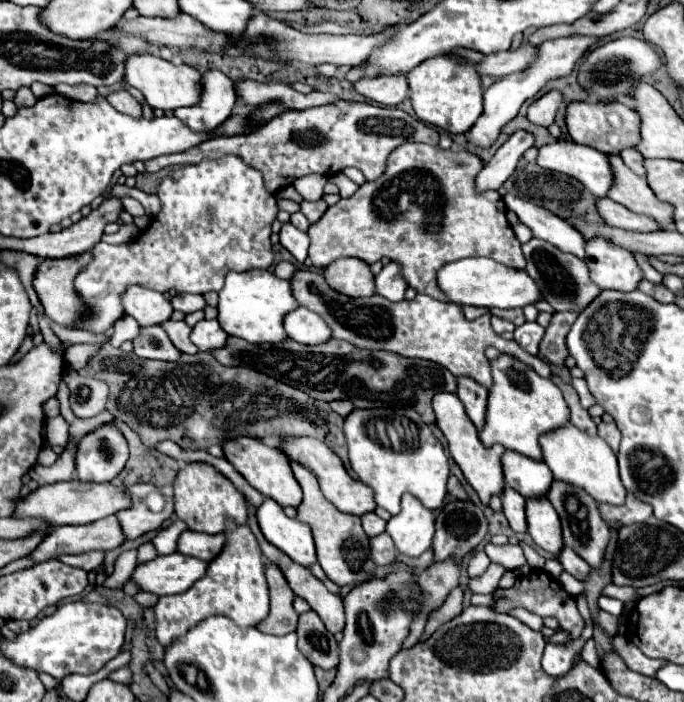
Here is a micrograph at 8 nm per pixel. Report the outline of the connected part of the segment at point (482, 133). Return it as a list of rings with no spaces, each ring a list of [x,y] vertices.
[[[577,36],[577,38],[555,38],[555,40],[549,40],[545,44],[539,46],[539,54],[537,58],[521,72],[515,72],[515,74],[509,74],[505,76],[503,80],[495,82],[489,86],[489,90],[483,94],[485,98],[485,110],[483,114],[479,116],[479,120],[473,124],[473,128],[465,134],[467,140],[475,146],[481,146],[481,148],[487,148],[491,146],[499,132],[501,132],[501,126],[505,126],[507,122],[511,122],[521,104],[527,100],[527,98],[533,98],[549,80],[555,80],[555,78],[563,78],[563,76],[569,76],[575,68],[575,64],[581,60],[581,56],[599,42],[599,38],[593,38],[593,36]]]

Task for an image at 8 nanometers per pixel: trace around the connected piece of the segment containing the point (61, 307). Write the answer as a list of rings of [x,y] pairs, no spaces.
[[[69,256],[59,260],[41,260],[33,288],[43,304],[45,314],[63,326],[73,326],[73,322],[81,316],[81,302],[73,294],[73,278],[77,270],[81,270],[81,258]]]

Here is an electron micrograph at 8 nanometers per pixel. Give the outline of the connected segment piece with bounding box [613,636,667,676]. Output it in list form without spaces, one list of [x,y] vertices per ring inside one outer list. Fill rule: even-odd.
[[[617,636],[617,638],[613,640],[613,648],[615,648],[615,652],[623,658],[623,662],[625,662],[631,670],[641,672],[641,674],[645,674],[645,676],[653,676],[655,670],[657,670],[657,666],[667,664],[667,662],[661,662],[661,660],[651,660],[651,658],[647,658],[647,656],[645,656],[641,650],[637,650],[625,636]]]

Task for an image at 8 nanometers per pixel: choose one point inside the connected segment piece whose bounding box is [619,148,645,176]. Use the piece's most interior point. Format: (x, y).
(631, 157)

